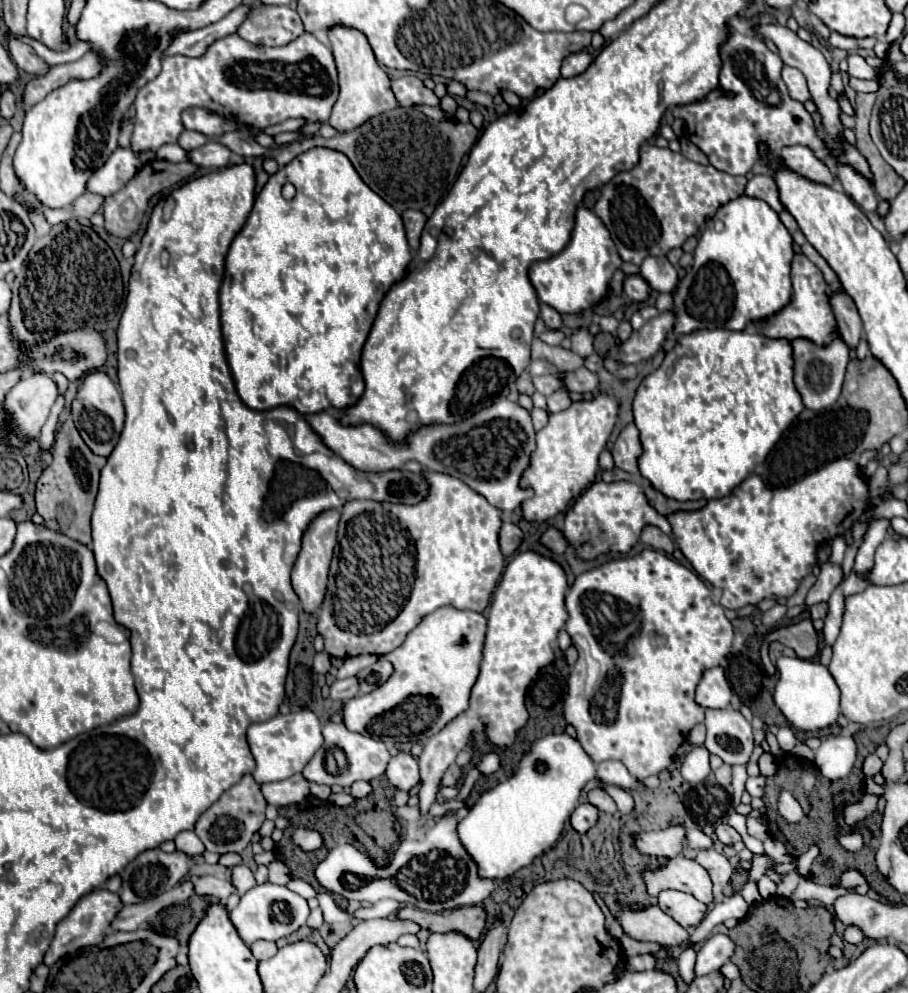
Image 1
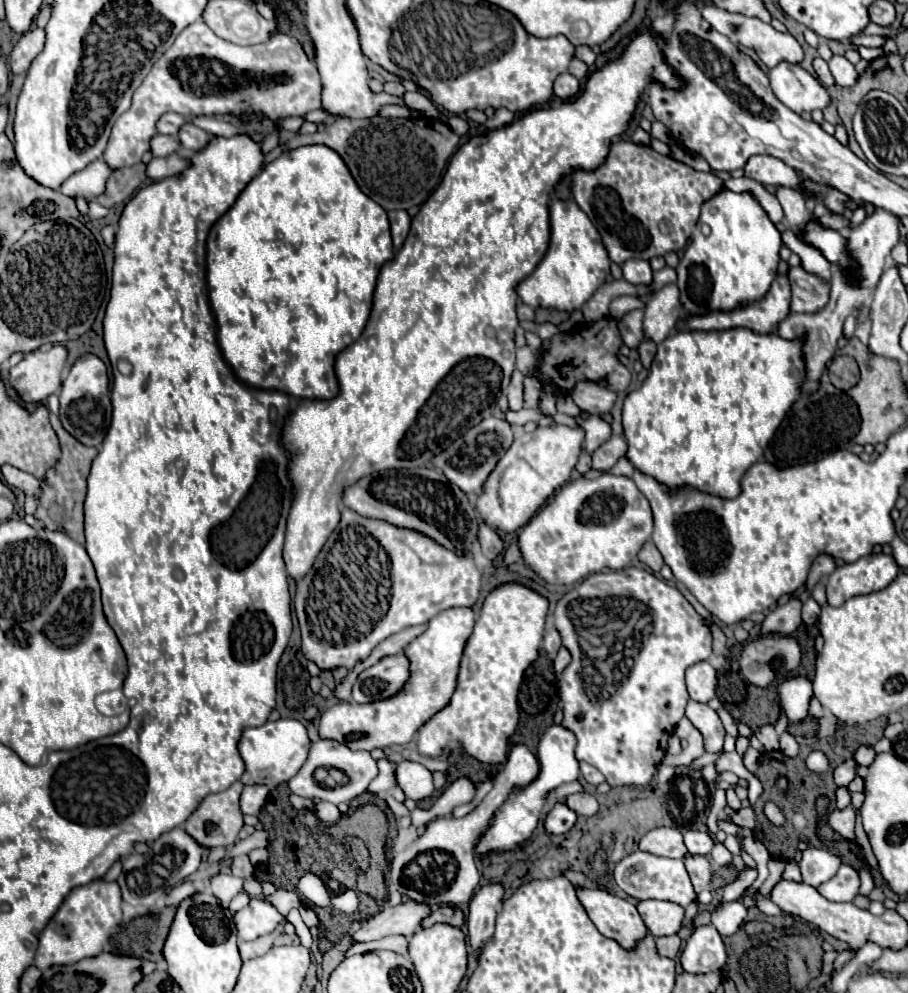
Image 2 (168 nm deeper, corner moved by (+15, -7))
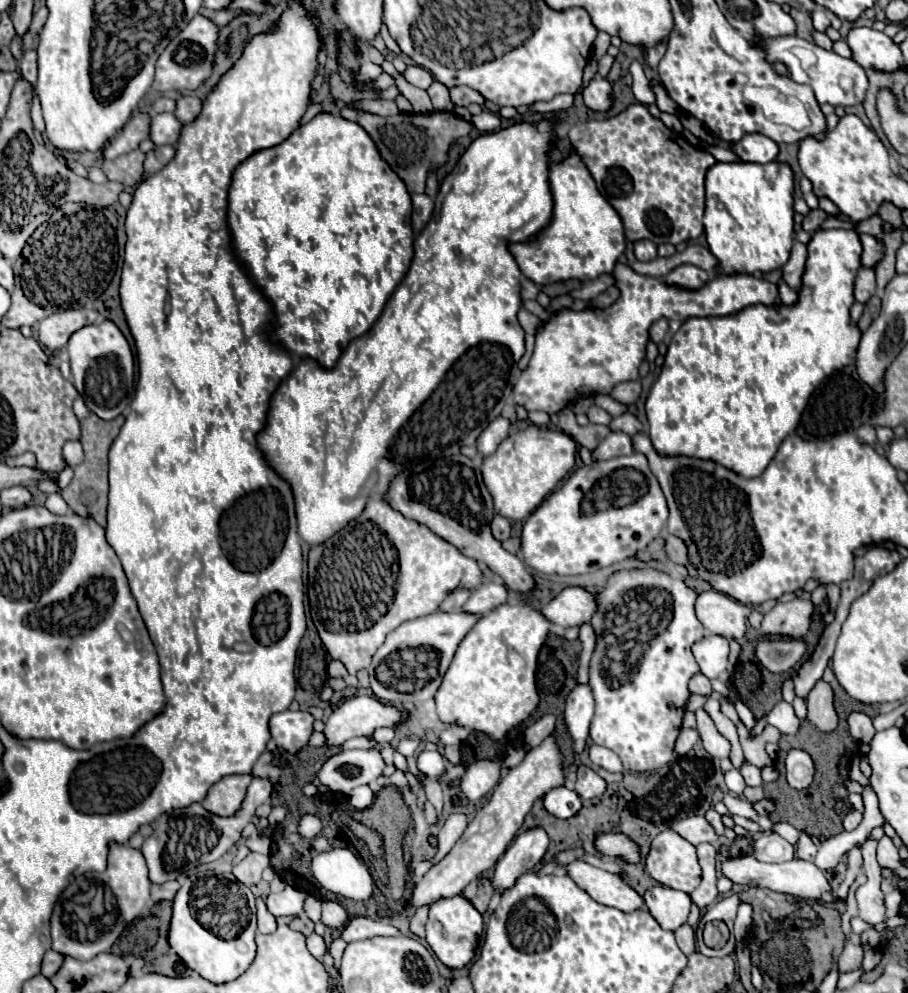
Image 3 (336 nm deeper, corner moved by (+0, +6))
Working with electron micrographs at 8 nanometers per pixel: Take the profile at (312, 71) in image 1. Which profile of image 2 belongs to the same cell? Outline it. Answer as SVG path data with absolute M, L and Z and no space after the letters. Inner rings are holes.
M196 21L196 23L188 25L176 37L172 47L154 63L154 67L148 73L148 77L144 79L144 83L136 89L132 107L126 113L122 113L112 127L112 135L110 135L110 141L108 141L108 147L102 155L102 159L112 169L140 163L142 155L148 151L150 139L156 135L158 117L168 111L182 113L182 117L186 117L186 119L192 119L196 115L212 115L212 113L240 115L240 113L256 113L256 111L270 119L280 119L280 117L306 115L314 109L320 111L320 107L322 107L320 91L322 91L322 83L320 83L318 69L316 69L314 61L310 61L306 57L302 45L294 37L280 33L266 43L240 47L240 45L232 45L232 43L216 37L212 33L212 29L208 29L208 25L204 25L204 21Z

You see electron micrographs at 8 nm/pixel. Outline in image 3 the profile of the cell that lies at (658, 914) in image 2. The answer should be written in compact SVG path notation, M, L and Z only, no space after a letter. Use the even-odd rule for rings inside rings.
M653 886L643 894L643 898L651 916L665 930L677 930L681 924L685 924L693 904L687 892L673 890L667 886Z

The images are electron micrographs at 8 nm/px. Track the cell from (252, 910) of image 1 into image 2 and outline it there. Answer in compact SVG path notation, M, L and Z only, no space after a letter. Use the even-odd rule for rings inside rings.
M252 899L248 907L234 913L234 921L238 927L238 937L244 941L252 941L260 935L268 935L276 929L276 925L284 917L266 901Z

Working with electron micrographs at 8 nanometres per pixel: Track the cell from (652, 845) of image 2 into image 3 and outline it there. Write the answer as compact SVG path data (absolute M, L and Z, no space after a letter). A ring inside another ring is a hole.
M689 816L689 818L683 818L683 820L675 820L671 824L671 828L681 838L685 838L687 842L691 842L693 846L703 844L703 842L715 842L717 840L717 834L713 832L713 828L705 820L705 816Z

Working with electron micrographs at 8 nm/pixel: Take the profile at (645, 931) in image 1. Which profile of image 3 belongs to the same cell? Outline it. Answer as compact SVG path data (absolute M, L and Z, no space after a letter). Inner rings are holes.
M575 860L567 866L567 874L583 888L595 902L617 908L621 912L635 912L643 906L643 896L637 894L621 876L595 868L587 862Z

